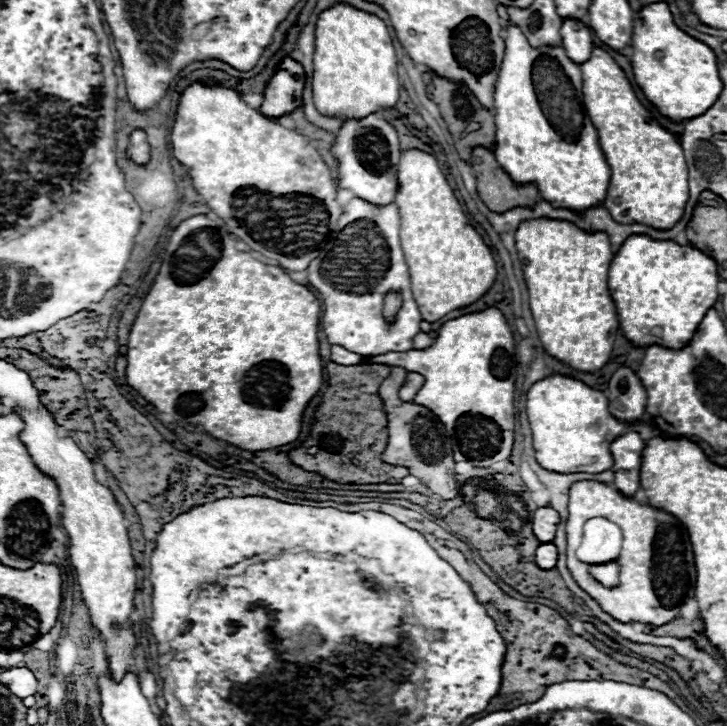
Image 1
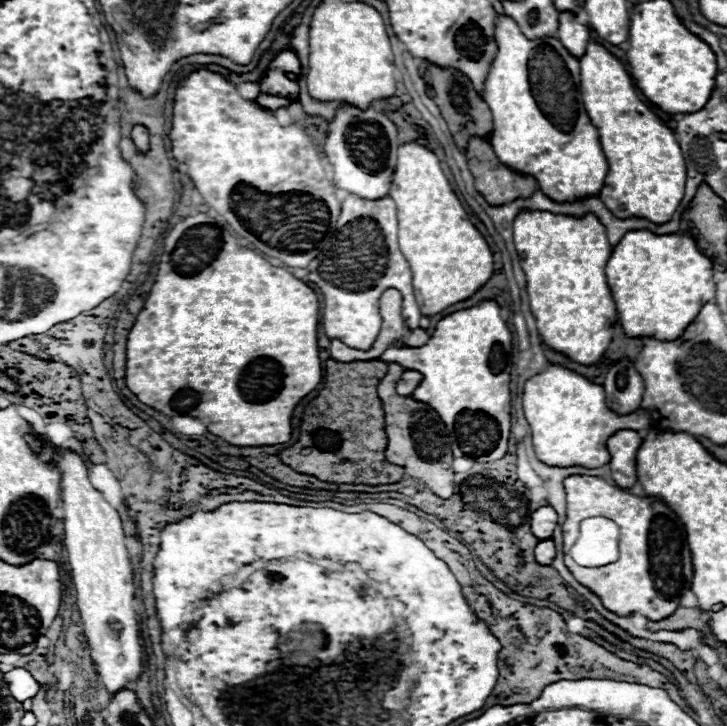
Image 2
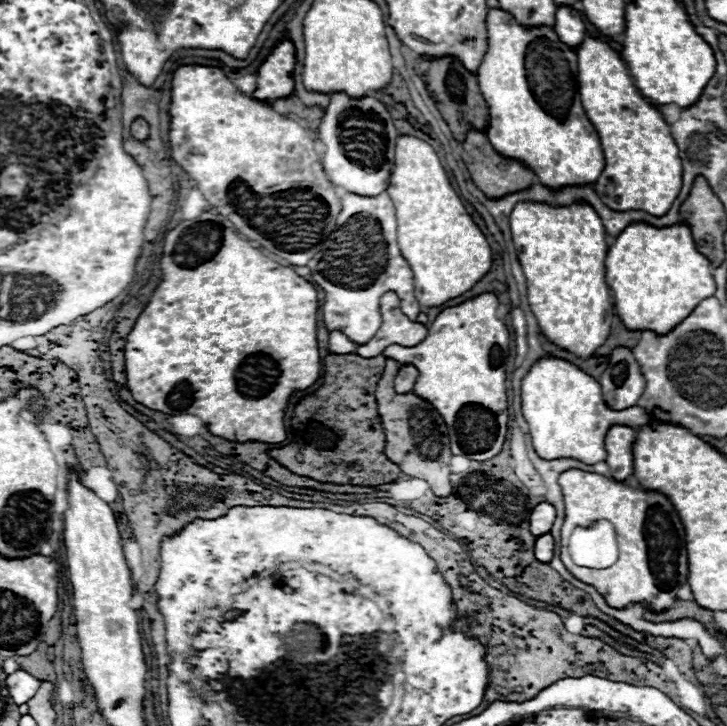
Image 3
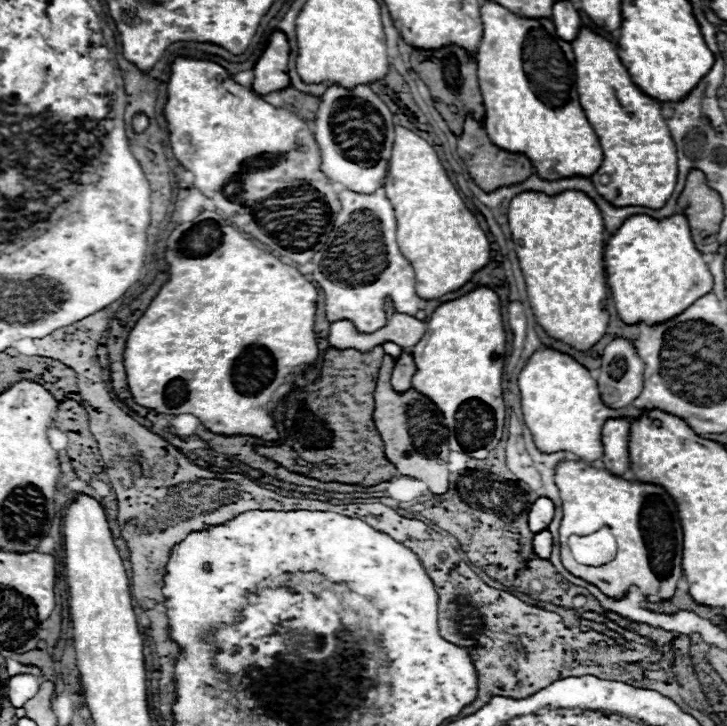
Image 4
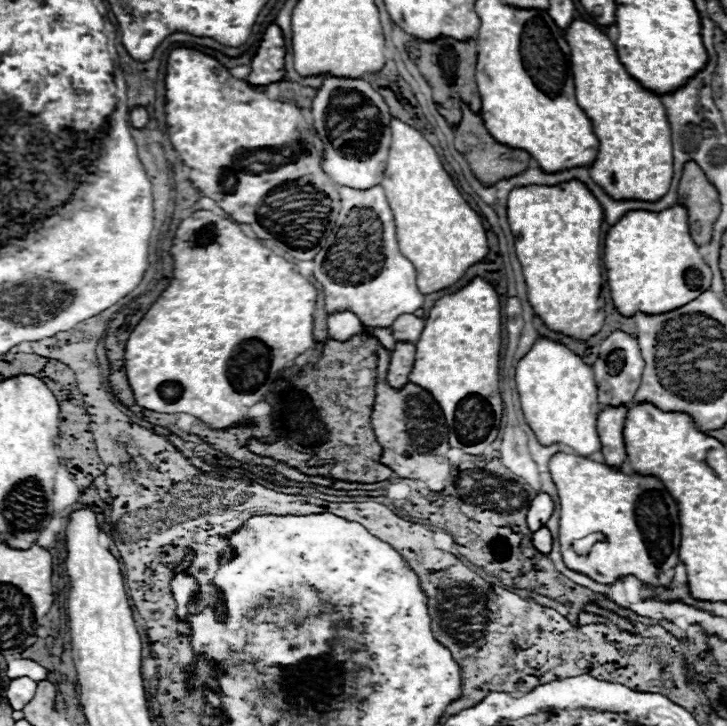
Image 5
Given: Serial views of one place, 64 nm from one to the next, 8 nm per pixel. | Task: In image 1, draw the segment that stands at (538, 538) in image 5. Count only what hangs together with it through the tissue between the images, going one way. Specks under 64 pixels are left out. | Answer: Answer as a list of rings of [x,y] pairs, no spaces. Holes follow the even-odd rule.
[[[552,542],[540,544],[540,546],[536,548],[536,564],[538,564],[540,568],[544,568],[544,570],[554,568],[554,566],[556,566],[556,558],[558,558],[558,550],[556,550],[556,546],[554,546]]]

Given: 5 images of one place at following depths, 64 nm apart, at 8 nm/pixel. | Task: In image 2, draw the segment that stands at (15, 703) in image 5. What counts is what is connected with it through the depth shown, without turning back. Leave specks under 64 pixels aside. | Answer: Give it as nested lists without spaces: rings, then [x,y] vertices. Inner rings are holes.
[[[14,668],[12,672],[6,672],[4,674],[4,682],[8,684],[10,694],[18,702],[34,698],[38,694],[38,688],[40,688],[40,682],[36,682],[32,678],[32,674],[28,670],[24,670],[24,668]]]

